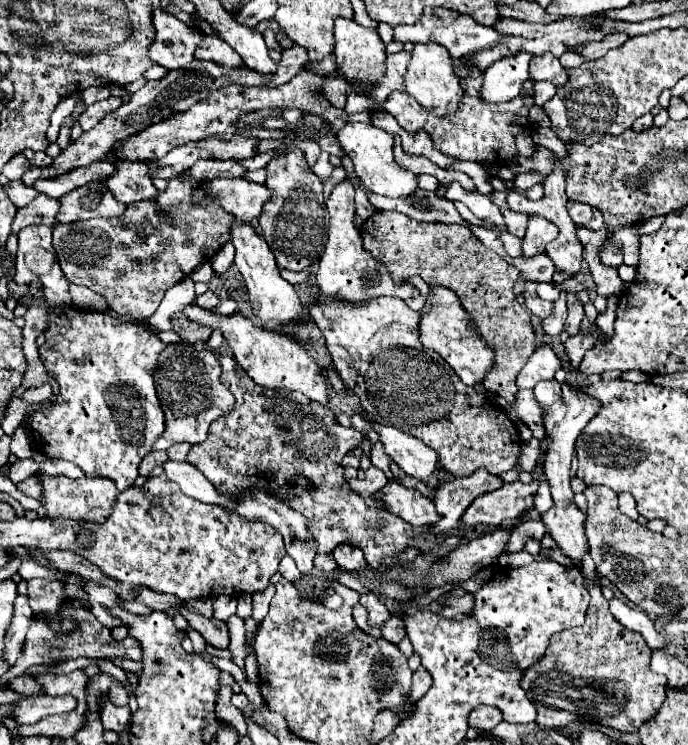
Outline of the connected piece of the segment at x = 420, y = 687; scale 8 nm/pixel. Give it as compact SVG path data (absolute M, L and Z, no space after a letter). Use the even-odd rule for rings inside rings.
M418 668L412 676L412 688L408 692L408 704L414 704L416 700L420 700L424 696L424 692L428 692L430 686L432 686L432 678L428 676L428 672L424 672L424 668Z

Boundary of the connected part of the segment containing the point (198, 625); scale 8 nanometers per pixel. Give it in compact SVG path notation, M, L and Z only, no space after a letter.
M182 606L182 616L188 620L190 626L194 626L204 636L204 640L210 646L214 646L218 650L226 650L230 646L230 632L228 632L226 622L220 622L216 618L206 620L204 616L200 616L198 612L188 610L186 606Z

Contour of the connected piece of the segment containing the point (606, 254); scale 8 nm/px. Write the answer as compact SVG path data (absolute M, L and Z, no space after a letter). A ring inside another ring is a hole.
M618 244L602 246L602 250L600 250L600 260L602 260L602 264L606 264L606 266L618 268L618 266L623 264L623 252L620 250L620 246L618 246Z

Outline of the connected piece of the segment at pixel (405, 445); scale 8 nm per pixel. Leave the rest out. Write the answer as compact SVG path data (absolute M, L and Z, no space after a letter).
M364 412L364 418L372 424L374 432L380 436L380 442L384 444L384 452L406 474L410 474L414 478L422 478L430 486L438 486L436 476L434 476L436 470L440 470L438 456L434 456L432 450L424 442L420 442L420 440L416 440L416 438L408 436L406 432L400 432L400 430L396 430L392 426L384 426L380 422L370 420L366 416L366 412Z

